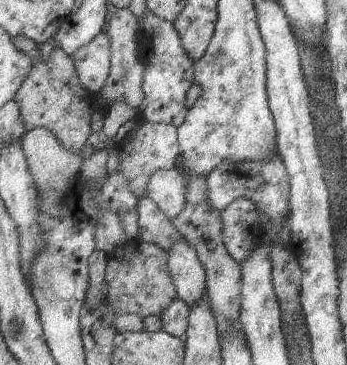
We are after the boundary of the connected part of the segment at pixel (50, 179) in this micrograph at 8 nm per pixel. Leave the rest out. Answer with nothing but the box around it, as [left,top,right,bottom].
[22,127,84,217]

